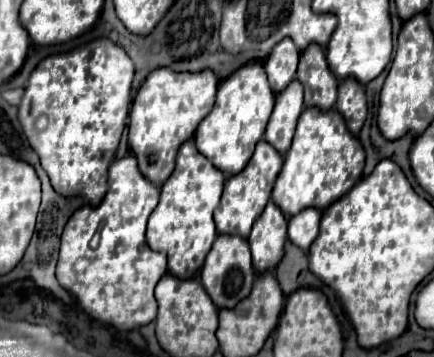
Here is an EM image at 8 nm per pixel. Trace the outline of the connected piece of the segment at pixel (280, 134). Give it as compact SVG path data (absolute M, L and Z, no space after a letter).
M293 80L285 92L277 94L271 120L265 130L265 142L269 142L279 154L285 154L291 146L297 120L303 112L303 88L299 80Z

